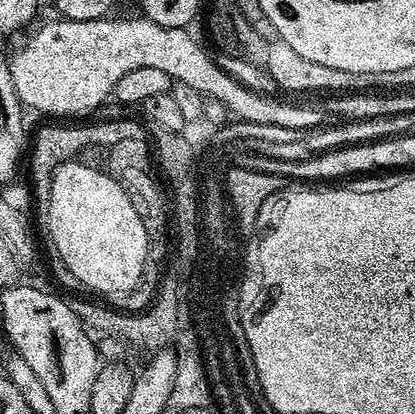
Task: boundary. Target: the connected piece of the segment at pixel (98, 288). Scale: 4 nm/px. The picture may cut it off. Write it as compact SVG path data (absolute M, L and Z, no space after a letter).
M77 160L65 162L50 181L50 201L45 203L46 226L54 241L54 250L65 270L72 272L77 285L87 286L98 294L121 296L136 286L140 280L141 265L148 252L148 236L132 200L116 179L105 169L97 170L94 164L86 165Z

